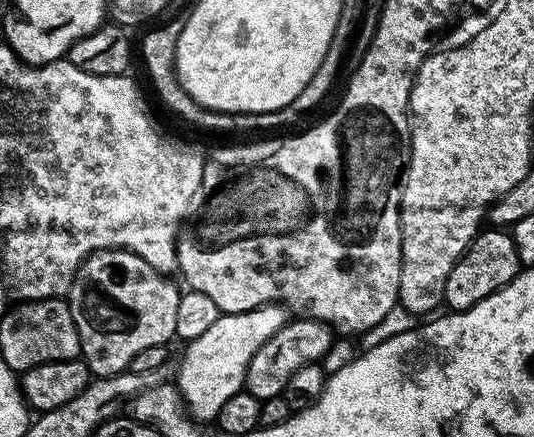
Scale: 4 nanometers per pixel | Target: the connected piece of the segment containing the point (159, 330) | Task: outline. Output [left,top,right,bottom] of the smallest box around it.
[67,250,182,378]

